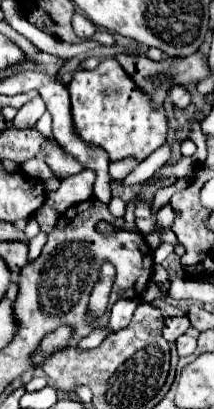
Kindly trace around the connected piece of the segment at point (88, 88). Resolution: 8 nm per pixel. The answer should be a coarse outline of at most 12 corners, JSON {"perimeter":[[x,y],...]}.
{"perimeter":[[115,59],[67,89],[75,133],[109,161],[165,143],[165,109]]}

